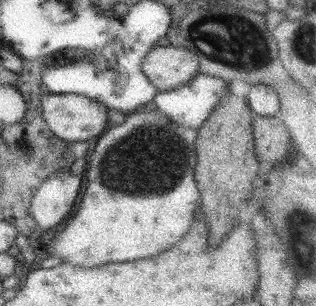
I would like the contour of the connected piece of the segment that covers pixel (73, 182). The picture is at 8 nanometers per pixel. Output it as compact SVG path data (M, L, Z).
M64 172L53 174L44 180L33 194L28 211L38 230L46 236L62 223L72 210L82 184L80 177Z

